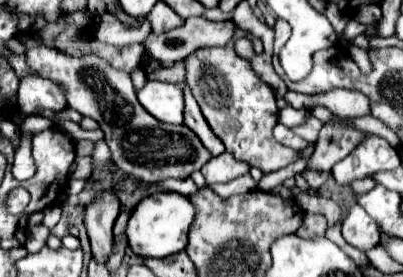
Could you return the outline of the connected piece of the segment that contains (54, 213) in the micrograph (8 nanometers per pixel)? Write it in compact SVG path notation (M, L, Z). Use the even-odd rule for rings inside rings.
M58 204L46 208L43 211L44 217L42 220L42 224L49 228L50 230L53 229L56 224L59 222L60 217L61 217L61 209Z

